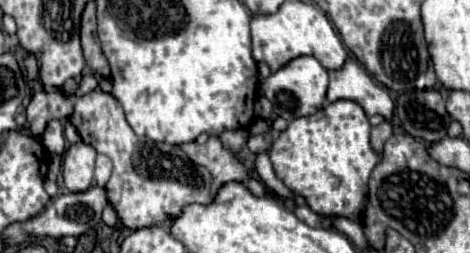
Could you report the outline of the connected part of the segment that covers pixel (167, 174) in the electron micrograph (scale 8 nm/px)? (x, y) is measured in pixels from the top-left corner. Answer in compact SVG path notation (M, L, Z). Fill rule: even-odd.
M101 89L77 97L69 121L87 145L113 161L113 175L105 185L107 199L119 213L121 223L129 229L151 227L165 219L175 219L181 213L181 207L189 203L211 203L219 187L227 181L241 181L255 195L273 197L265 191L261 181L249 177L237 155L221 147L219 139L211 137L205 145L189 143L187 157L187 151L181 145L147 143L137 137L125 119L121 103Z

